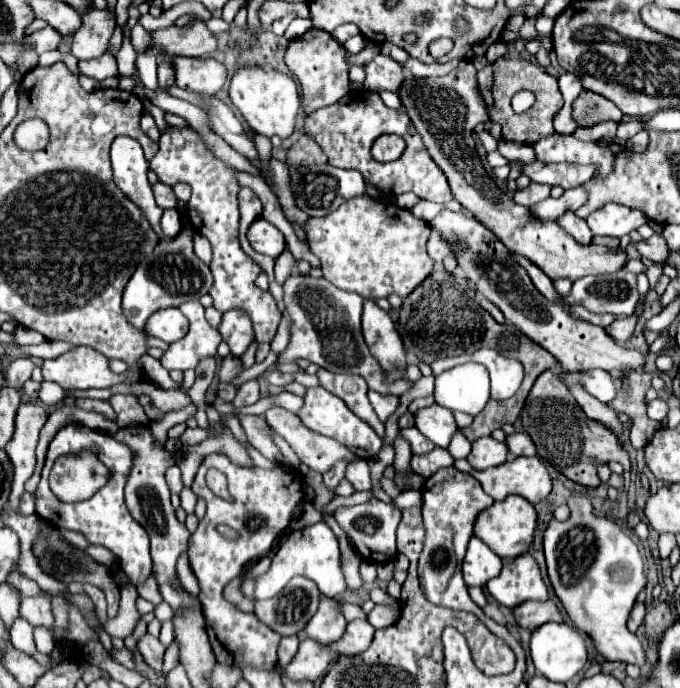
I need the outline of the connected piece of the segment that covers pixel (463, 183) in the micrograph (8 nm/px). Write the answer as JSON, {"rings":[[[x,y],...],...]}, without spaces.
{"rings":[[[461,60],[459,66],[453,72],[449,72],[447,76],[441,76],[441,78],[413,78],[413,76],[407,76],[407,80],[403,82],[403,86],[399,90],[399,96],[403,100],[405,112],[409,114],[411,122],[417,128],[417,132],[421,134],[421,138],[423,138],[429,154],[431,154],[431,158],[445,172],[455,200],[459,200],[461,206],[467,208],[473,216],[477,216],[489,230],[493,230],[495,236],[511,252],[529,258],[531,262],[535,262],[553,280],[559,278],[559,276],[565,276],[569,280],[575,280],[575,278],[581,278],[581,276],[587,276],[587,274],[611,274],[611,272],[621,270],[625,266],[625,262],[627,262],[627,252],[625,250],[621,250],[621,248],[611,250],[611,248],[603,248],[603,246],[595,246],[595,244],[583,246],[583,244],[575,242],[573,236],[569,236],[557,222],[539,222],[539,220],[533,220],[531,214],[529,214],[529,208],[515,204],[487,176],[487,172],[483,170],[483,166],[479,162],[479,156],[475,152],[475,142],[473,142],[473,128],[477,124],[483,124],[483,122],[489,120],[485,102],[483,102],[483,98],[481,98],[481,94],[477,90],[477,78],[475,78],[475,74],[477,74],[477,70],[473,68],[471,60]]]}

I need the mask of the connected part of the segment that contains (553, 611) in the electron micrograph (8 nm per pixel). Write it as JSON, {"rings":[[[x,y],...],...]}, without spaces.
{"rings":[[[547,600],[547,602],[523,602],[517,608],[513,608],[515,620],[521,628],[535,630],[545,622],[563,622],[563,616],[559,614],[557,606]]]}

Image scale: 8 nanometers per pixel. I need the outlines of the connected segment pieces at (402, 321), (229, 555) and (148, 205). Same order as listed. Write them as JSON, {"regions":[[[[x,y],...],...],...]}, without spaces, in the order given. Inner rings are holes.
{"regions":[[[[435,270],[425,284],[421,284],[415,292],[411,292],[411,298],[403,300],[403,308],[399,312],[399,334],[403,338],[405,350],[411,352],[415,358],[431,364],[435,358],[445,358],[445,356],[461,356],[475,352],[481,346],[493,346],[505,354],[513,356],[519,360],[525,368],[525,378],[517,394],[505,402],[499,402],[499,406],[485,406],[481,414],[475,416],[471,426],[463,428],[463,434],[467,436],[469,442],[475,442],[481,436],[491,436],[495,428],[501,428],[503,424],[513,424],[525,404],[525,398],[537,380],[537,376],[545,370],[551,370],[557,366],[557,358],[553,358],[545,348],[541,348],[535,342],[529,342],[521,338],[517,332],[513,332],[509,326],[501,326],[499,322],[493,320],[493,316],[471,298],[475,296],[473,288],[465,280],[457,280],[445,270]]],[[[209,454],[209,456],[205,456],[205,460],[201,462],[201,466],[199,466],[199,470],[195,474],[195,494],[205,498],[209,516],[203,516],[203,520],[199,522],[199,528],[191,534],[187,554],[193,573],[199,580],[199,600],[201,600],[201,606],[203,606],[207,634],[209,634],[213,652],[217,656],[217,662],[225,664],[225,666],[237,666],[237,668],[249,666],[249,668],[257,668],[257,670],[277,670],[277,644],[279,644],[281,636],[277,636],[277,632],[273,632],[269,626],[261,624],[257,620],[257,616],[253,616],[253,614],[237,614],[237,608],[233,604],[229,604],[223,598],[221,592],[223,592],[227,582],[231,582],[233,578],[237,578],[243,572],[247,562],[251,562],[255,558],[261,558],[261,556],[265,556],[271,550],[275,538],[289,524],[289,520],[293,518],[297,506],[303,500],[303,480],[301,480],[301,476],[295,478],[295,472],[291,472],[291,470],[283,472],[283,470],[263,470],[263,468],[241,468],[241,466],[229,462],[229,458],[225,454]],[[209,468],[217,468],[217,470],[221,470],[227,476],[229,494],[235,498],[235,502],[227,502],[227,500],[215,496],[207,488],[205,472]],[[219,524],[227,524],[231,528],[239,528],[241,538],[237,542],[225,540],[217,532]]],[[[119,136],[111,144],[111,162],[113,162],[113,180],[119,186],[119,190],[141,208],[141,212],[147,216],[153,230],[157,230],[159,240],[173,240],[161,232],[159,220],[163,214],[163,208],[157,206],[153,188],[147,180],[149,164],[143,156],[143,150],[137,140],[129,136]]]]}

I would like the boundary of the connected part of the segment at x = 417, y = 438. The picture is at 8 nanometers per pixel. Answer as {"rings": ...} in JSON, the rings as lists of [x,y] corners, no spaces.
{"rings":[[[415,426],[413,428],[405,428],[403,432],[399,432],[399,436],[403,436],[409,444],[411,444],[411,452],[421,456],[421,454],[427,454],[431,452],[435,446],[431,444],[431,440],[427,440]]]}

